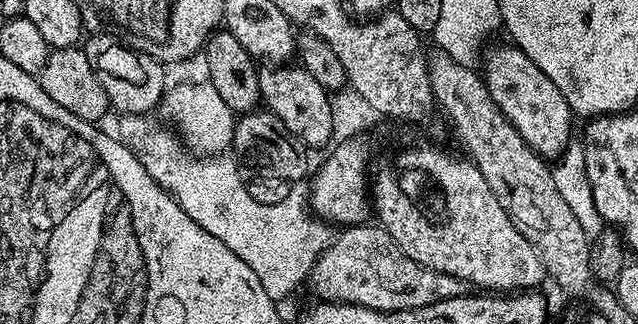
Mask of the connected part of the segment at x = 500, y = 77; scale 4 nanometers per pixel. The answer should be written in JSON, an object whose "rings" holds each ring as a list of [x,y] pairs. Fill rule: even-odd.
{"rings":[[[513,43],[495,45],[488,48],[487,62],[481,68],[483,82],[487,85],[493,103],[497,103],[504,113],[510,116],[513,127],[525,139],[528,147],[535,150],[544,159],[562,158],[567,152],[568,145],[572,144],[571,120],[573,114],[569,103],[565,103],[565,95],[557,91],[553,79],[525,55]]]}

